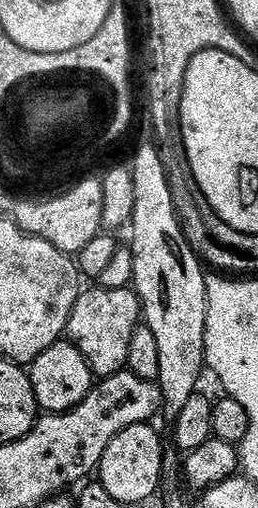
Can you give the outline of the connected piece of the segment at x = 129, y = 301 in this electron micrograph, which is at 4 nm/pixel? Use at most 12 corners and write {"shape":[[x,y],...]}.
{"shape":[[95,286],[65,331],[104,378],[126,364],[137,303]]}

